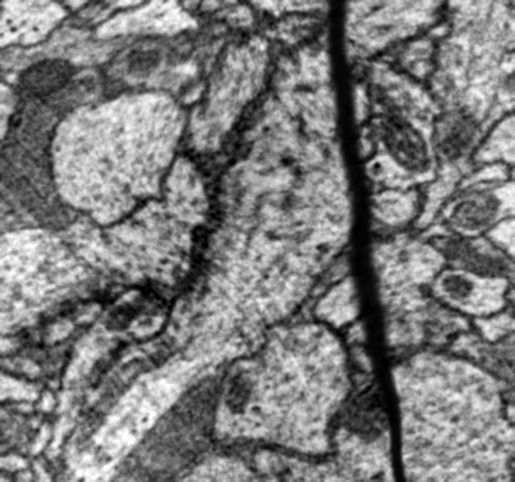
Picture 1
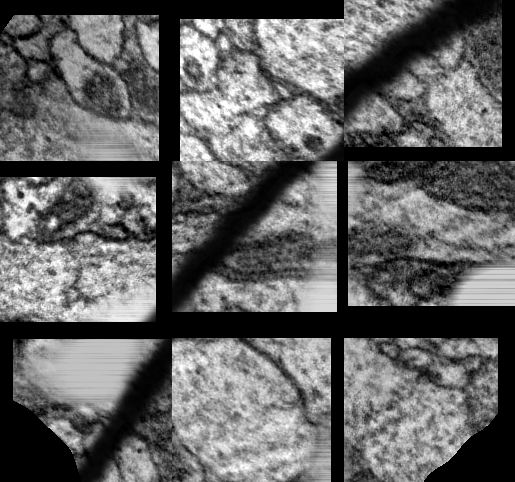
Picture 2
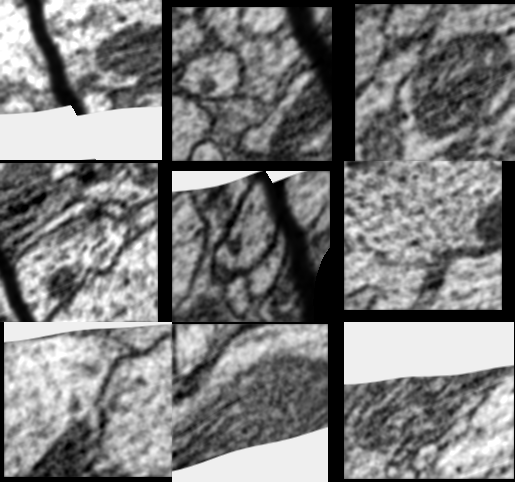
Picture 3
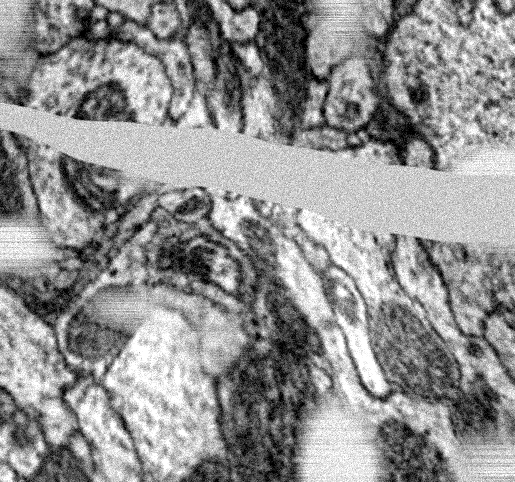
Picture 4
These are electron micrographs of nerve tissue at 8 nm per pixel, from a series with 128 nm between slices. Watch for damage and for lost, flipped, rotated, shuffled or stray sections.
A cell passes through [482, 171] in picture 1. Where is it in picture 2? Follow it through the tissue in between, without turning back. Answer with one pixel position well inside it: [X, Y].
[35, 70]

